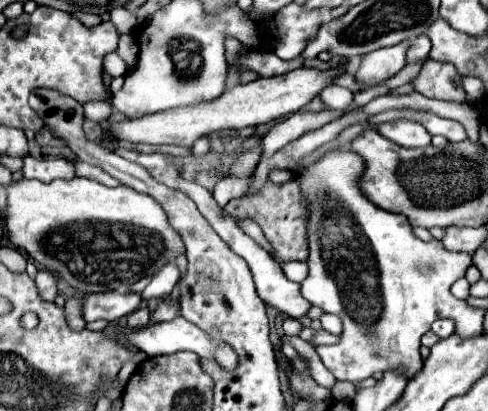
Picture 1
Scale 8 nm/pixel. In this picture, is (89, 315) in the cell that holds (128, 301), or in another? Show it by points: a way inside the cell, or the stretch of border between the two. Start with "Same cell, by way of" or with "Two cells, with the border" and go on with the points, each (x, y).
Same cell, by way of (119, 309)

